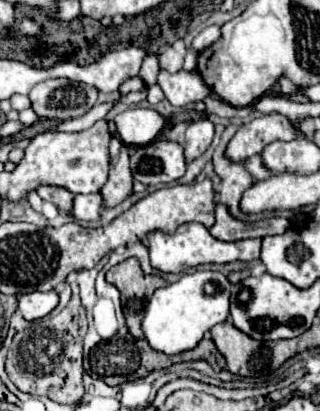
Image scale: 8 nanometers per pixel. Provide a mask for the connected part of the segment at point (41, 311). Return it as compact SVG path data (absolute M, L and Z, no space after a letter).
M55 290L49 292L29 292L19 296L19 312L25 320L37 320L47 316L59 304L59 294Z

